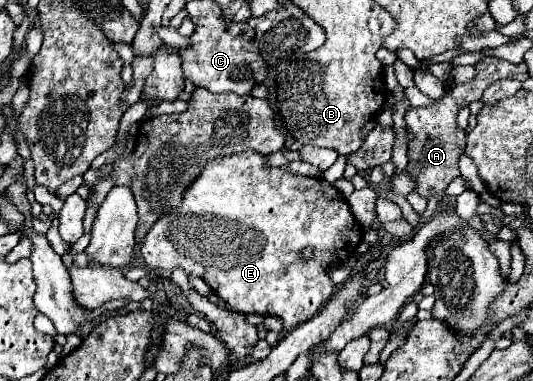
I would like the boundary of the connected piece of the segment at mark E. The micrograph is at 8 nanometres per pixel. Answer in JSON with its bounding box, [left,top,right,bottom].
[142,151,362,333]

